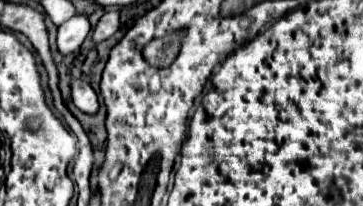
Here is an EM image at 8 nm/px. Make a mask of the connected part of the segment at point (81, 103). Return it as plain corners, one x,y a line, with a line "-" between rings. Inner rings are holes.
74,79
70,83
70,91
72,91
72,103
80,111
84,111
84,113
96,113
98,111
96,93
84,79

